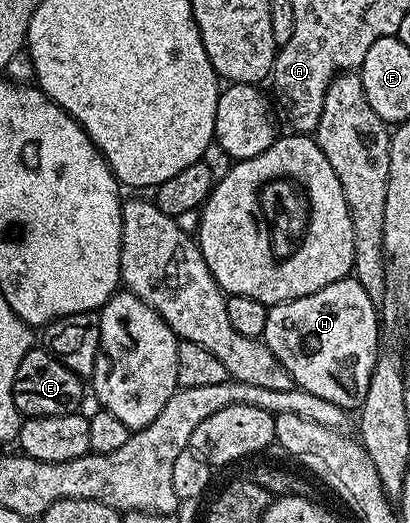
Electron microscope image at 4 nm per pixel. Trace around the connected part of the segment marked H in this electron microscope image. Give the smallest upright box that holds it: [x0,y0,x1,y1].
[261,277,381,409]

